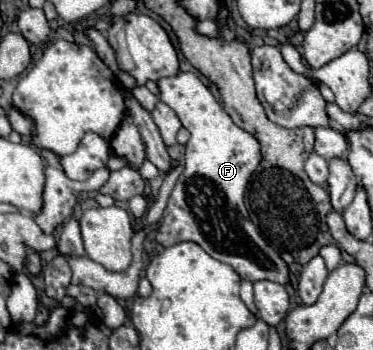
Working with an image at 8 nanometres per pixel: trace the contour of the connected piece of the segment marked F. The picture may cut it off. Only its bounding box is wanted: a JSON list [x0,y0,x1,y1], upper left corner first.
[156,73,288,285]

